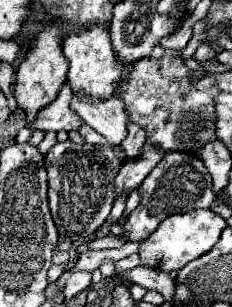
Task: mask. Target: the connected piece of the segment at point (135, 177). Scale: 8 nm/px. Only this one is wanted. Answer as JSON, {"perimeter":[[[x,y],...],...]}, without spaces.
{"perimeter":[[[146,142],[144,144],[144,156],[140,156],[140,160],[126,160],[122,164],[120,172],[116,174],[114,198],[120,198],[122,194],[136,190],[142,184],[142,180],[152,172],[152,168],[158,164],[160,158],[162,158],[162,152],[156,152],[156,148],[152,148]]]}

